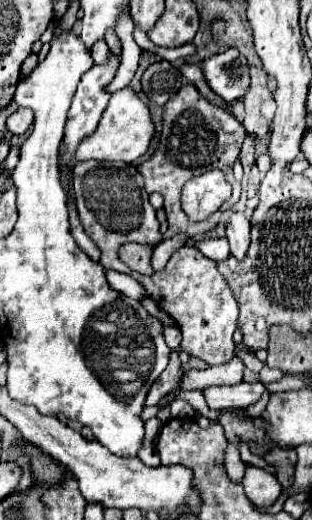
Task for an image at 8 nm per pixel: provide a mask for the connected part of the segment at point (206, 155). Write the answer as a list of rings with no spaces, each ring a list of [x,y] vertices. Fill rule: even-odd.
[[[184,85],[164,105],[160,141],[152,157],[146,163],[138,165],[138,171],[146,183],[146,191],[160,193],[164,197],[164,211],[168,215],[168,225],[170,225],[164,239],[170,239],[176,233],[186,233],[194,237],[216,227],[216,217],[214,221],[210,219],[202,223],[190,223],[190,219],[180,207],[180,189],[188,179],[212,169],[220,169],[226,175],[232,175],[232,165],[240,155],[244,137],[246,137],[246,129],[230,113],[202,99],[192,85]]]

